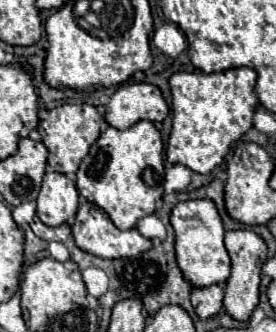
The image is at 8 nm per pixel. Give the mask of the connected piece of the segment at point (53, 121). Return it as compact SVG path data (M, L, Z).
M64 104L64 106L52 108L48 112L48 118L44 118L38 124L38 132L42 136L42 142L50 152L48 154L48 164L52 166L52 170L72 178L76 174L82 158L88 154L90 146L100 136L100 126L102 126L102 116L98 114L98 110L94 106L88 106L88 104L80 104L80 106Z

